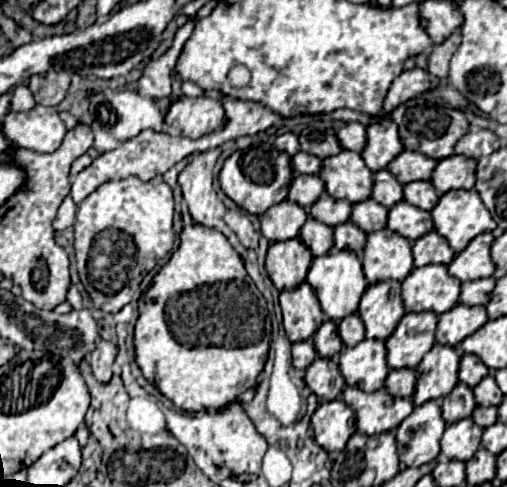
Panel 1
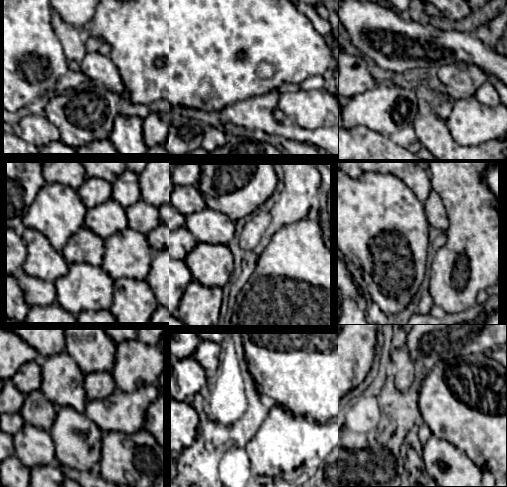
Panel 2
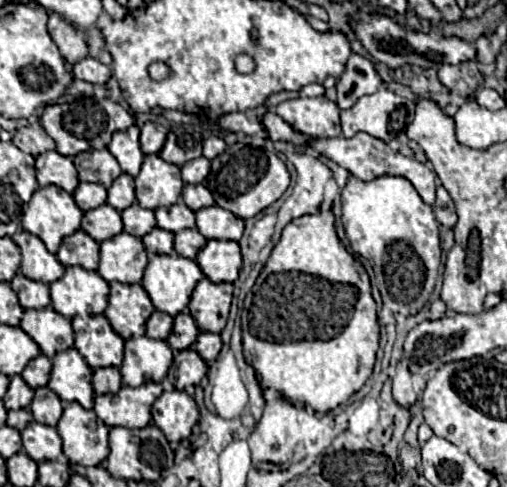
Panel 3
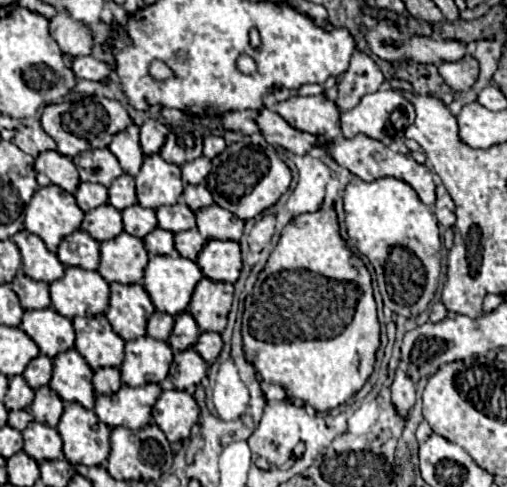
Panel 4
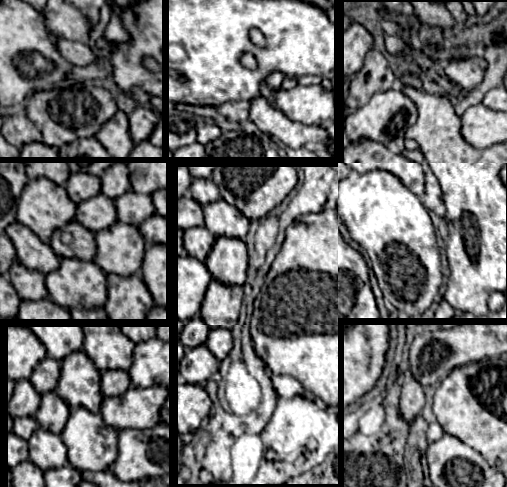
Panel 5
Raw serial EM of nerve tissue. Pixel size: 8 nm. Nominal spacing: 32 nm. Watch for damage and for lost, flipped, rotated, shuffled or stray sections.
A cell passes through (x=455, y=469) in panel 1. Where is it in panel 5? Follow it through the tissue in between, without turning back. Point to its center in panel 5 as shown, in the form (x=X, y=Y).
(x=59, y=482)

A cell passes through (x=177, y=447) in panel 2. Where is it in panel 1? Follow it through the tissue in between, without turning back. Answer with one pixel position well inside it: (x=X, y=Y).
(x=331, y=423)

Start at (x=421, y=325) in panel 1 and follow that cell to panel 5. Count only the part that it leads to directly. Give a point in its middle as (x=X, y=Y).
(x=105, y=345)

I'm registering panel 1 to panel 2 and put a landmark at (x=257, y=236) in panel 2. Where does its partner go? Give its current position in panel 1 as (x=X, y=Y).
(x=240, y=237)

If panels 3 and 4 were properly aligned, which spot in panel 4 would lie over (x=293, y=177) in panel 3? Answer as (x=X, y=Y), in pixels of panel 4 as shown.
(x=293, y=177)

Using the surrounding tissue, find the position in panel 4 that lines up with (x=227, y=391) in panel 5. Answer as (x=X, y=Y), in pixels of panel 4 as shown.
(x=216, y=398)

